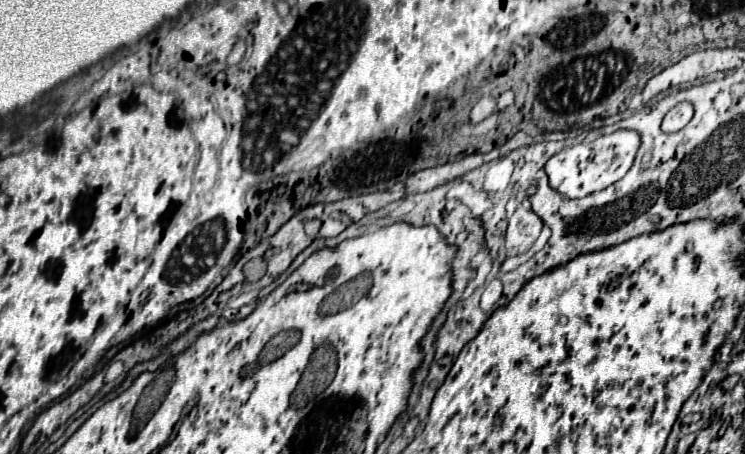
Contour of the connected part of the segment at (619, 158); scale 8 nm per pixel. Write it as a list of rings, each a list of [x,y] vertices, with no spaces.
[[[614,131],[610,135],[602,135],[590,143],[580,143],[574,147],[566,147],[552,155],[544,165],[550,187],[556,189],[564,197],[586,197],[594,191],[606,189],[626,175],[632,167],[634,155],[638,151],[638,135],[636,131]]]

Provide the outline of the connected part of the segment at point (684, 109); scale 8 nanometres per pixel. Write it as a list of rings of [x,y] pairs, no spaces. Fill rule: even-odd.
[[[682,102],[676,107],[672,107],[662,121],[662,131],[676,133],[676,131],[684,129],[684,125],[688,125],[688,121],[692,119],[692,113],[694,113],[694,109],[690,103]]]

